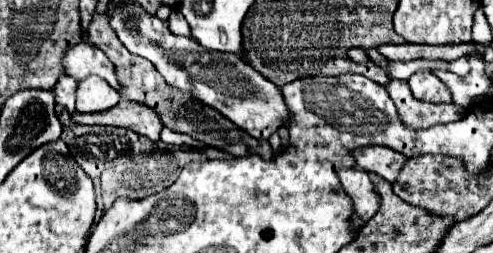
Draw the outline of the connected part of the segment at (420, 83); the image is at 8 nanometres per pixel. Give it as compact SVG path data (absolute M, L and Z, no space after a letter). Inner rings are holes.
M415 72L407 84L411 86L411 92L415 94L415 98L423 100L423 102L451 102L451 92L447 90L447 86L443 86L443 82L431 74L431 72Z

